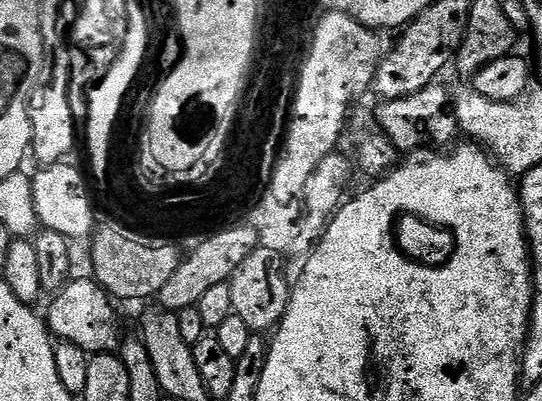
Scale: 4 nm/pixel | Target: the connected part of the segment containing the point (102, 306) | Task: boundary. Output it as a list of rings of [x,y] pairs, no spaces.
[[[95,278],[90,280],[74,280],[70,281],[61,291],[55,292],[52,304],[48,307],[48,315],[46,314],[46,322],[49,331],[57,340],[65,343],[73,343],[87,353],[112,353],[119,348],[122,342],[122,334],[120,335],[120,315],[116,312],[117,304],[114,302],[113,296],[109,295]]]

